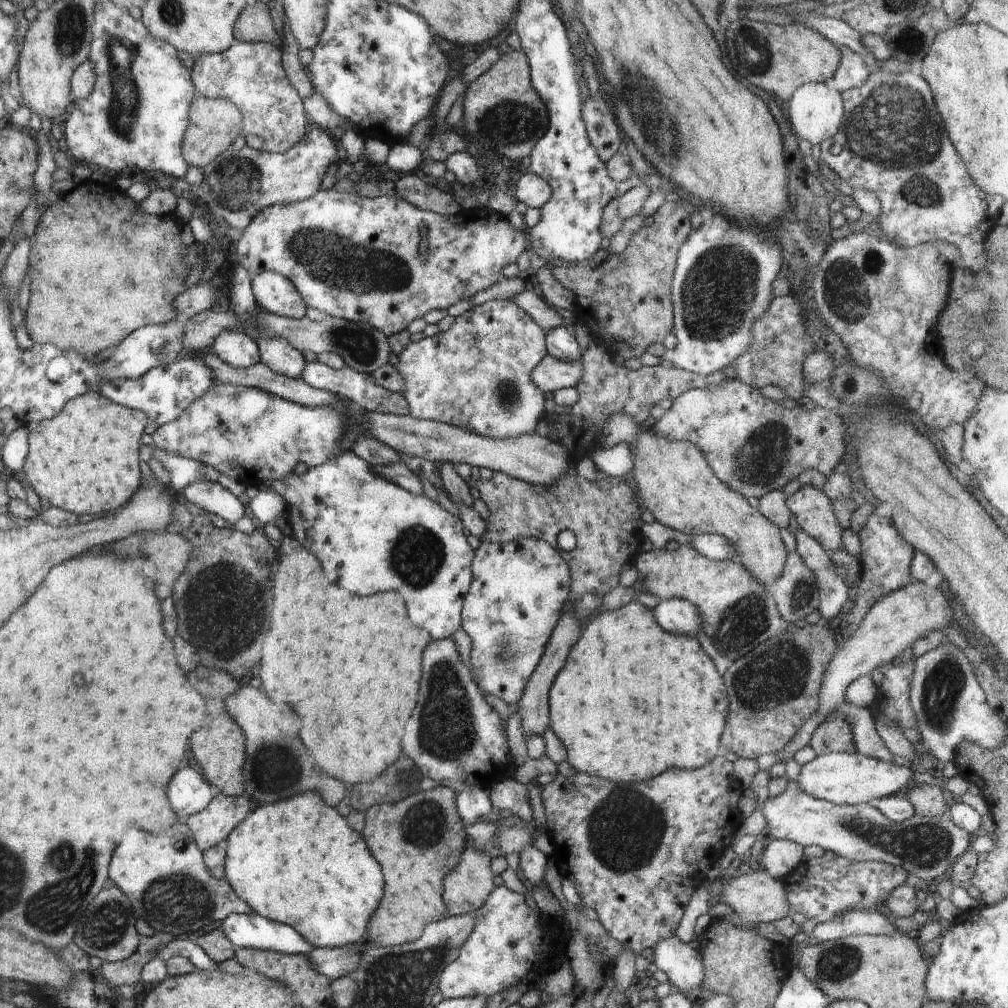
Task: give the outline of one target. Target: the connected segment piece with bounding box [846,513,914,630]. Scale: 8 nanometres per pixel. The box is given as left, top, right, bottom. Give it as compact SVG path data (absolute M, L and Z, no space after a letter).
M872 513L857 535L861 544L860 562L862 571L860 572L856 590L853 592L853 600L847 609L846 622L848 622L852 630L858 628L878 599L901 589L914 580L911 576L914 548L908 542L902 540L902 536L898 534L898 530L894 528L890 518L884 518L884 516Z

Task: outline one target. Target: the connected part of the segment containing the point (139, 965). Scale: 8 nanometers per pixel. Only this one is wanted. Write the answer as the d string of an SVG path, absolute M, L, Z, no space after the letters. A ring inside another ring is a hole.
M162 932L155 933L152 937L142 935L141 945L137 946L137 949L126 960L115 963L103 961L99 970L106 982L112 983L115 988L122 984L134 986L140 981L143 966L157 956L157 950L164 943L174 938L174 935Z

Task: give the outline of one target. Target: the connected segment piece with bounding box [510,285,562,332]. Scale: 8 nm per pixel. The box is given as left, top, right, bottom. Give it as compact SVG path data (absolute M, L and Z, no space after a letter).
M531 285L510 301L514 301L523 311L526 311L526 314L529 314L545 332L562 326L562 315L558 314Z

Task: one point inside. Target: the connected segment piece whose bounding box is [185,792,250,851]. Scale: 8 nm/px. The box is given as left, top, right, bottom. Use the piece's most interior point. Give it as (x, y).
(224, 813)

